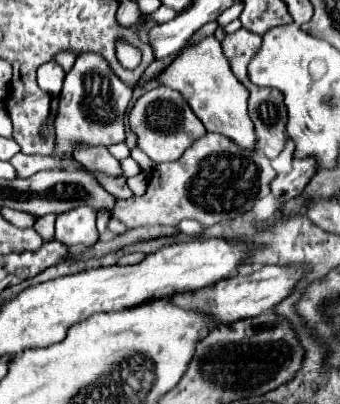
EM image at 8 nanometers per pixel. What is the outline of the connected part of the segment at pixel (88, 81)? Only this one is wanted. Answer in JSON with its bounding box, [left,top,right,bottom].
[54,54,132,158]

